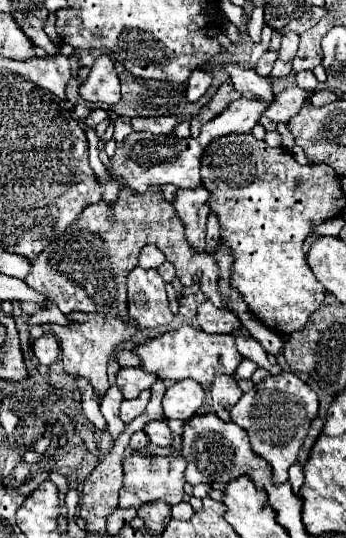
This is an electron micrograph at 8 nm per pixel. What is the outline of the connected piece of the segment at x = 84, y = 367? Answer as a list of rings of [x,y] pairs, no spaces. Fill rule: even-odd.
[[[69,313],[71,325],[51,325],[51,333],[57,335],[59,347],[61,347],[61,359],[65,369],[71,375],[81,375],[91,381],[97,393],[107,391],[107,361],[113,349],[117,349],[123,341],[129,341],[135,335],[135,327],[131,327],[129,321],[119,321],[119,317],[113,317],[107,321],[105,317],[95,317],[95,313]]]

